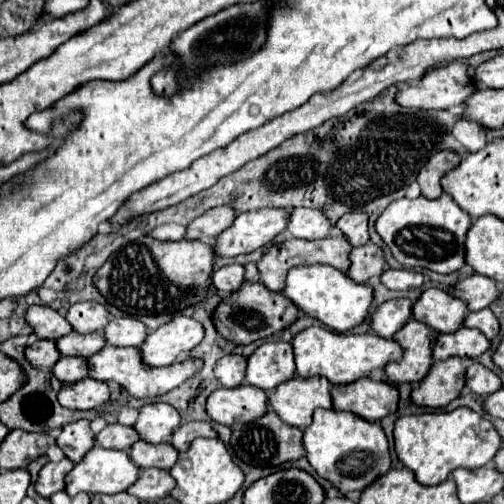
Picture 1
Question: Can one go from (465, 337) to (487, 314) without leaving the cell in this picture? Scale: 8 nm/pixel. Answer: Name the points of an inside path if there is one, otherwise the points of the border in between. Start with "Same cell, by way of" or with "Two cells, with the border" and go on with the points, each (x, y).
Two cells, with the border (463, 326), (477, 328), (484, 336), (491, 340)

